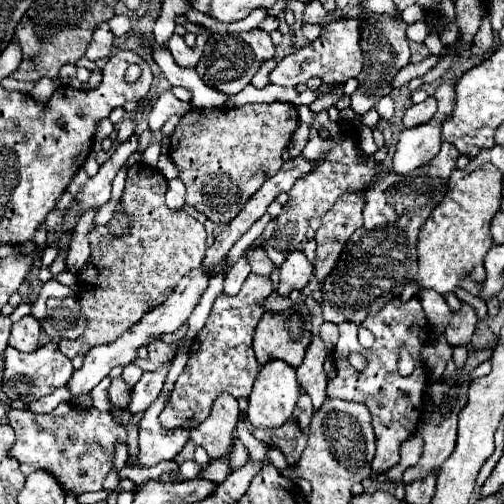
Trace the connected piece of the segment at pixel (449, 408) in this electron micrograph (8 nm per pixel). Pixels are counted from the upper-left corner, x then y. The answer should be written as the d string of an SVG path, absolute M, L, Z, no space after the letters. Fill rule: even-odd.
M481 349L481 351L475 351L475 353L469 353L465 365L461 369L455 369L453 375L449 377L441 377L439 381L431 383L429 385L429 397L431 401L435 403L435 411L433 413L427 413L423 425L421 425L421 435L423 435L423 441L425 441L425 451L419 459L419 463L411 469L407 469L403 473L403 481L407 483L413 483L417 479L425 479L429 473L433 473L433 469L437 469L455 449L455 441L457 441L457 419L459 419L459 413L461 409L467 405L467 391L469 391L469 385L471 385L471 371L489 361L491 359L491 349Z

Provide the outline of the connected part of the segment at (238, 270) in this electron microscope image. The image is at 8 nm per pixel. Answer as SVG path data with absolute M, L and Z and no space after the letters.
M243 255L243 257L227 271L227 275L225 275L225 293L227 293L227 295L235 295L235 293L241 289L243 281L247 279L249 273L251 273L249 261L245 261L245 255Z

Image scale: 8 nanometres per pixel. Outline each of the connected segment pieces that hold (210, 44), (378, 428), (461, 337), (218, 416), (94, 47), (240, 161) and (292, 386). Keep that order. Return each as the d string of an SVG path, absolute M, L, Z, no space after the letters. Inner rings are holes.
M253 29L247 33L225 33L225 35L213 33L205 43L201 61L197 65L197 75L207 85L213 85L213 89L221 89L221 93L235 95L251 83L251 77L257 73L257 69L273 55L275 55L275 45L269 33L265 31Z
M393 297L389 305L385 305L377 313L369 313L361 325L353 321L345 321L345 325L339 325L339 341L333 347L333 363L337 369L335 379L327 383L327 397L343 399L343 401L357 401L367 405L371 413L371 425L375 431L375 459L371 463L371 469L375 473L387 473L391 467L399 463L399 447L403 441L407 441L421 415L423 415L423 399L427 389L427 369L421 365L421 347L431 339L431 327L423 313L423 307L419 303L419 297L411 297L407 303L403 303L399 297ZM359 327L365 327L373 331L375 343L371 349L363 349L357 341ZM405 345L405 349L411 353L411 357L417 361L415 371L409 377L401 377L397 371L397 359L399 349ZM359 351L367 359L367 369L363 373L353 371L347 357L349 353Z
M463 303L457 313L453 313L447 329L445 339L449 345L467 345L471 341L471 335L477 325L477 313L471 305Z
M221 393L211 409L211 415L191 431L191 441L195 445L201 445L211 459L225 457L233 443L233 429L237 425L239 417L239 405L235 397L229 397L229 393Z
M101 23L93 33L93 41L89 43L85 57L89 61L101 61L107 59L111 51L113 51L113 33L107 23Z
M283 101L253 103L233 109L191 109L189 113L185 113L171 135L169 157L179 169L179 179L187 187L187 205L195 207L217 225L227 225L229 221L233 221L233 217L237 217L237 213L241 211L241 205L245 205L245 201L253 197L253 193L257 193L257 189L261 189L261 185L281 169L281 153L289 145L297 127L297 107ZM219 177L227 177L233 185L219 183Z
M271 361L271 363L263 365L259 375L257 375L253 391L249 395L247 419L257 429L259 427L281 427L293 415L293 409L297 405L299 395L301 395L301 385L297 383L295 369L289 367L285 361Z

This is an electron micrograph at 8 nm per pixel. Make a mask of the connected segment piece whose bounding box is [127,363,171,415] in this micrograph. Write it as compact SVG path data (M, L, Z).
M165 363L165 365L163 365L159 371L155 371L155 373L143 373L143 377L139 379L139 383L137 383L135 389L133 389L131 403L129 403L129 407L127 407L133 415L145 413L145 409L149 409L149 405L157 399L161 387L163 387L163 381L165 381L165 377L167 377L169 365L171 365L171 363Z

